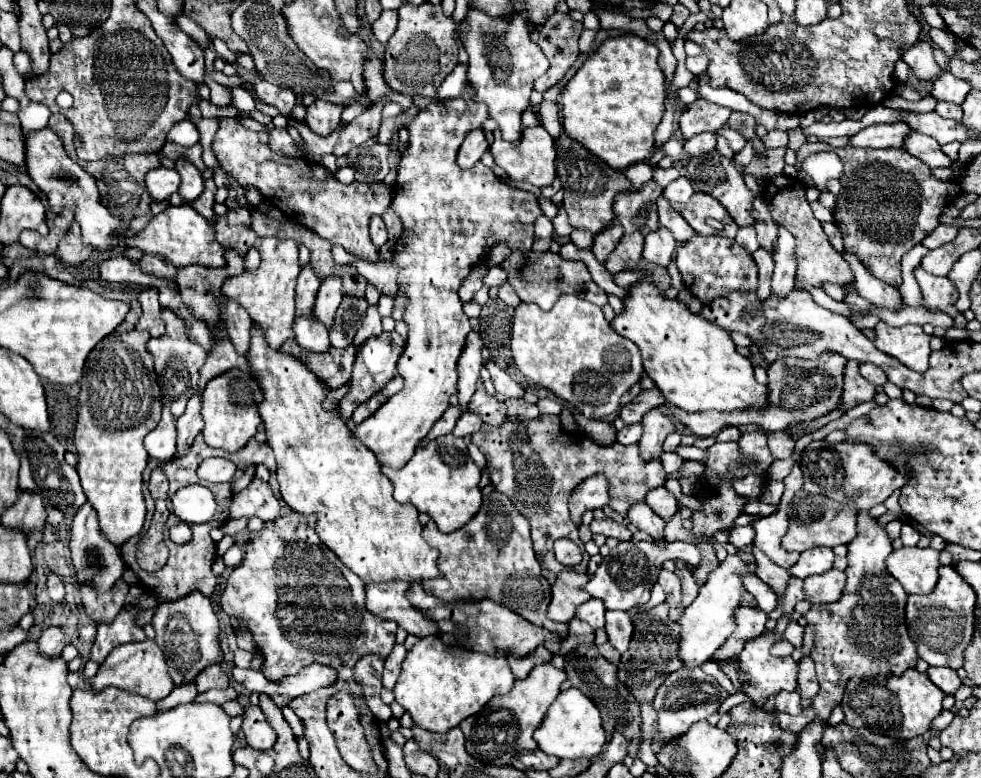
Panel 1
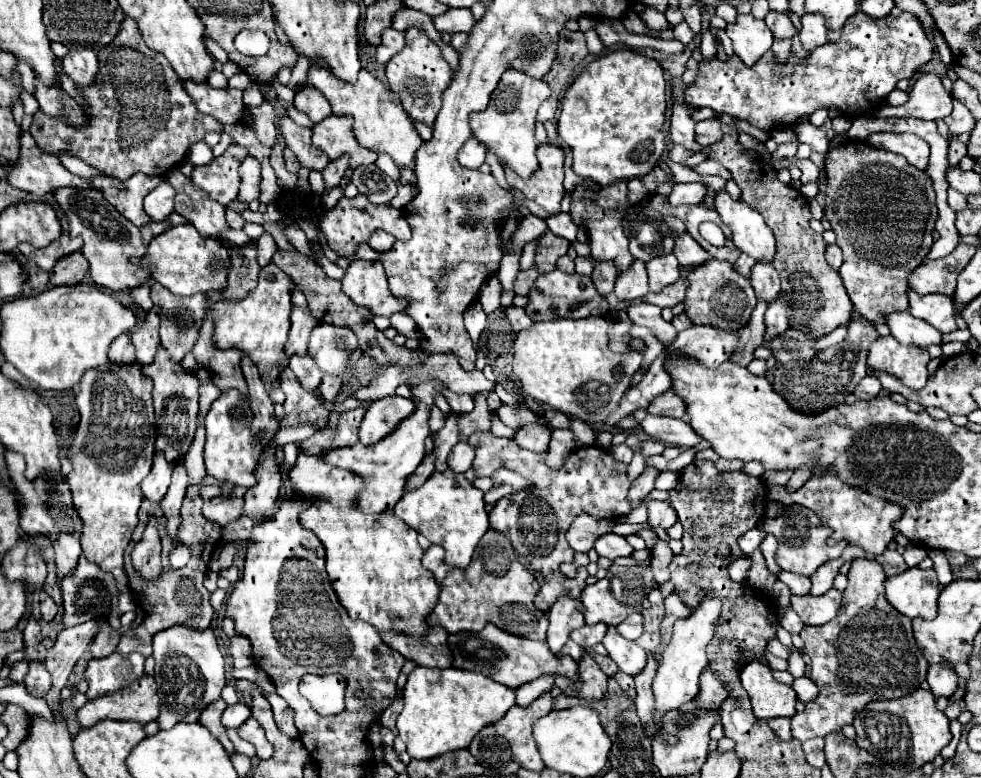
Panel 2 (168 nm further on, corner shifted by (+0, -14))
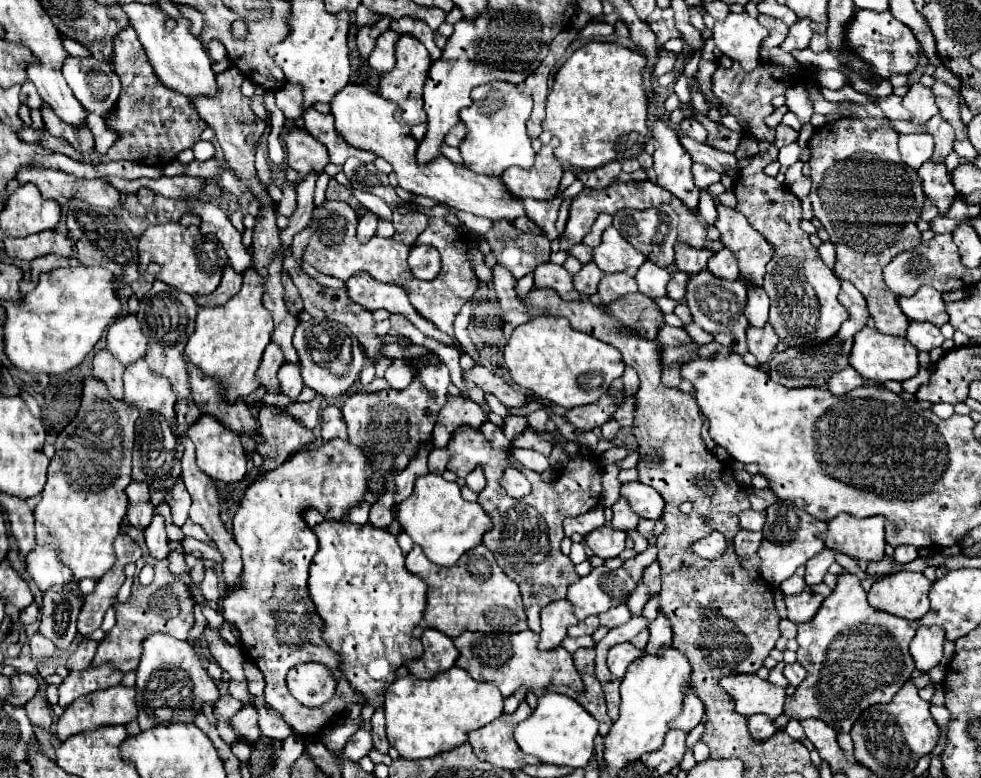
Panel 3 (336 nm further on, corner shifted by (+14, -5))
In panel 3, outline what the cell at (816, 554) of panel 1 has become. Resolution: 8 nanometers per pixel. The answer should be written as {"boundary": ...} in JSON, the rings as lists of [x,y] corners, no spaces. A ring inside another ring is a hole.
{"boundary":[[[825,548],[823,552],[819,552],[805,563],[805,582],[807,585],[816,585],[823,582],[823,576],[827,574],[829,566],[835,562],[836,554],[836,550]]]}

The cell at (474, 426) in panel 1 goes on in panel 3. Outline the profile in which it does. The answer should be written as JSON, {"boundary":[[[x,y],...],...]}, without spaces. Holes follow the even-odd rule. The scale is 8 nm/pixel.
{"boundary":[[[443,448],[443,450],[433,450],[431,454],[429,454],[429,460],[427,460],[427,464],[429,464],[429,472],[431,474],[443,474],[445,472],[445,466],[447,466],[447,460],[449,460],[449,454],[447,454],[447,450]]]}

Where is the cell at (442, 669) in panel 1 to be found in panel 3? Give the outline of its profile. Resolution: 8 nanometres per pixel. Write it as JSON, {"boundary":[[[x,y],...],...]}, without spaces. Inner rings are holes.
{"boundary":[[[453,666],[437,674],[433,680],[417,680],[417,676],[397,678],[385,690],[385,718],[389,744],[405,760],[433,758],[465,744],[467,734],[487,726],[503,714],[503,696],[493,682],[477,682],[467,670]]]}

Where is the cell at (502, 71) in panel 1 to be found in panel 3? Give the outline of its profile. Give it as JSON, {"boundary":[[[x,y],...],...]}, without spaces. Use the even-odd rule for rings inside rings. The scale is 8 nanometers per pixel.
{"boundary":[[[489,82],[471,92],[473,104],[461,110],[461,122],[467,126],[467,138],[459,146],[465,168],[475,174],[499,176],[509,166],[529,168],[535,162],[531,138],[527,136],[525,122],[529,120],[533,100],[521,90],[521,86],[507,82]]]}

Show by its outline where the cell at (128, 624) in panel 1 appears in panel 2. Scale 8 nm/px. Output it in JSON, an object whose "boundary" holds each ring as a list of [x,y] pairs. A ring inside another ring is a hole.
{"boundary":[[[111,653],[103,659],[91,659],[85,671],[85,679],[89,683],[87,697],[95,699],[99,695],[127,687],[127,683],[143,675],[143,661],[145,657],[137,653]]]}

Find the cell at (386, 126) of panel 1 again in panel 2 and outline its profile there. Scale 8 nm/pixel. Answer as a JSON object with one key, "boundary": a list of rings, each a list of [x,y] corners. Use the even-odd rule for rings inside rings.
{"boundary":[[[379,154],[375,164],[379,167],[379,169],[381,169],[381,171],[389,175],[393,180],[400,180],[400,170],[390,156],[386,154]]]}

